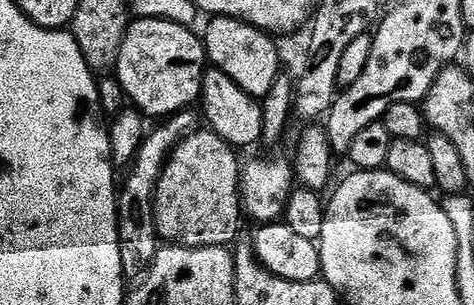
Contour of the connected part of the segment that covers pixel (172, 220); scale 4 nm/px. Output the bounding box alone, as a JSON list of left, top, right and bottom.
[155,128,245,248]

